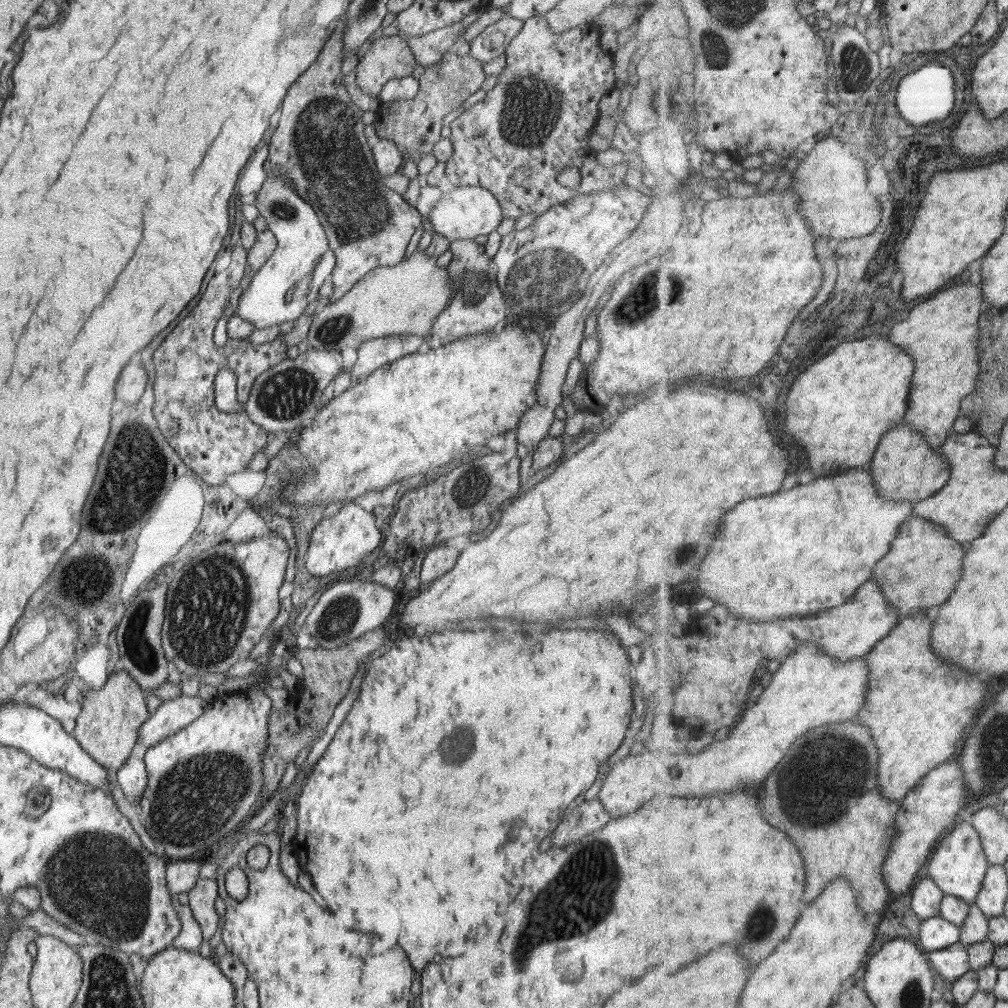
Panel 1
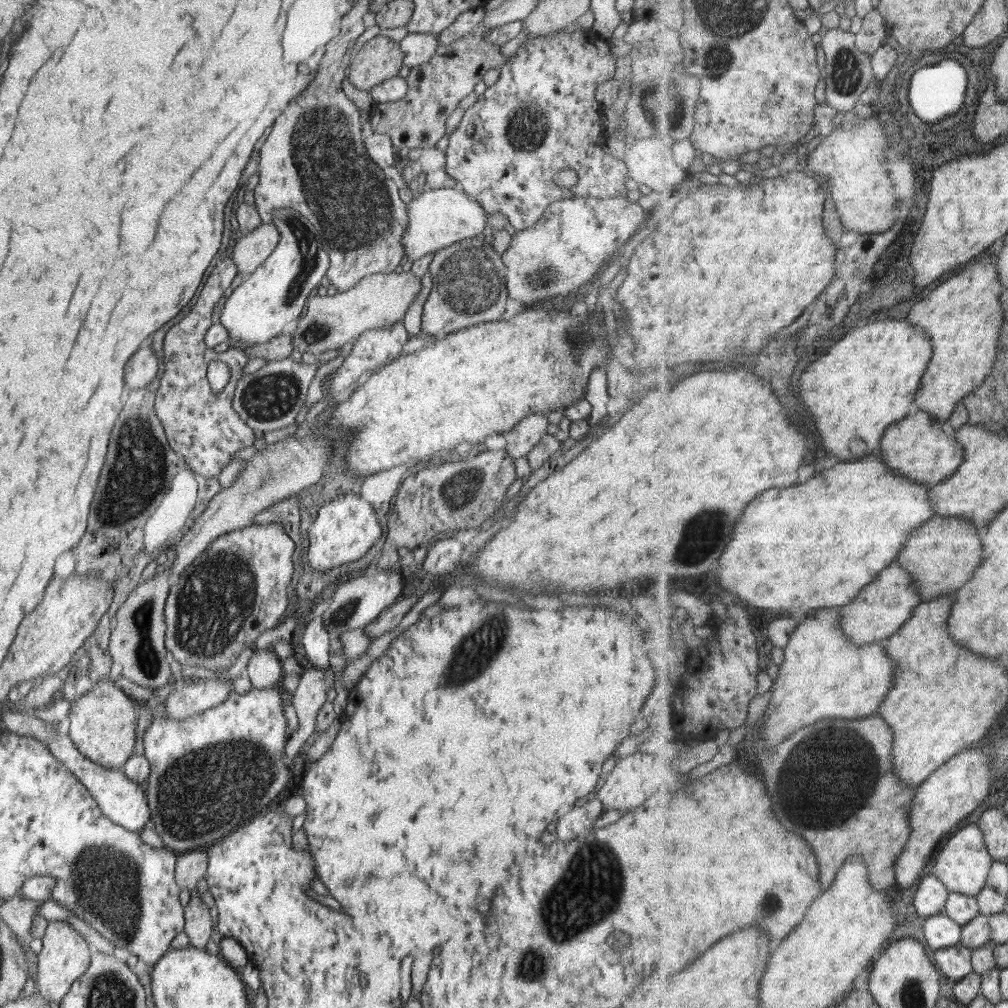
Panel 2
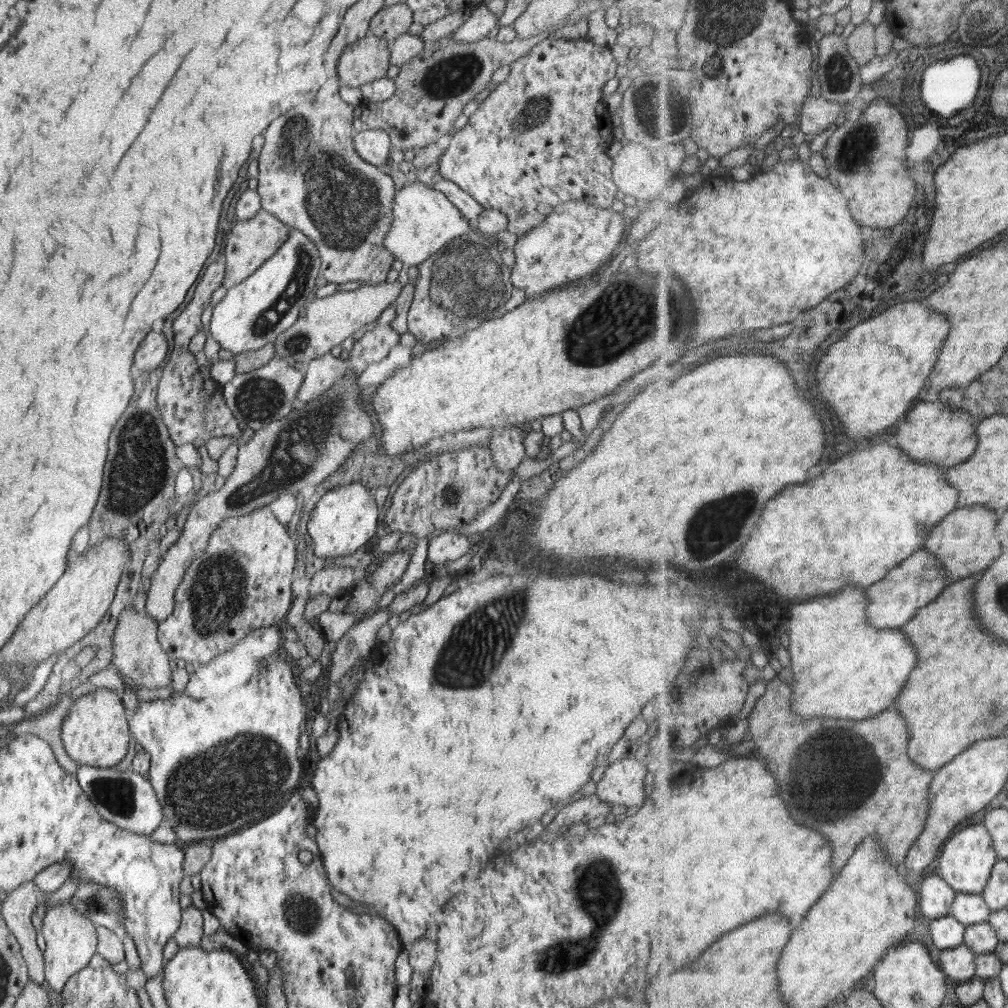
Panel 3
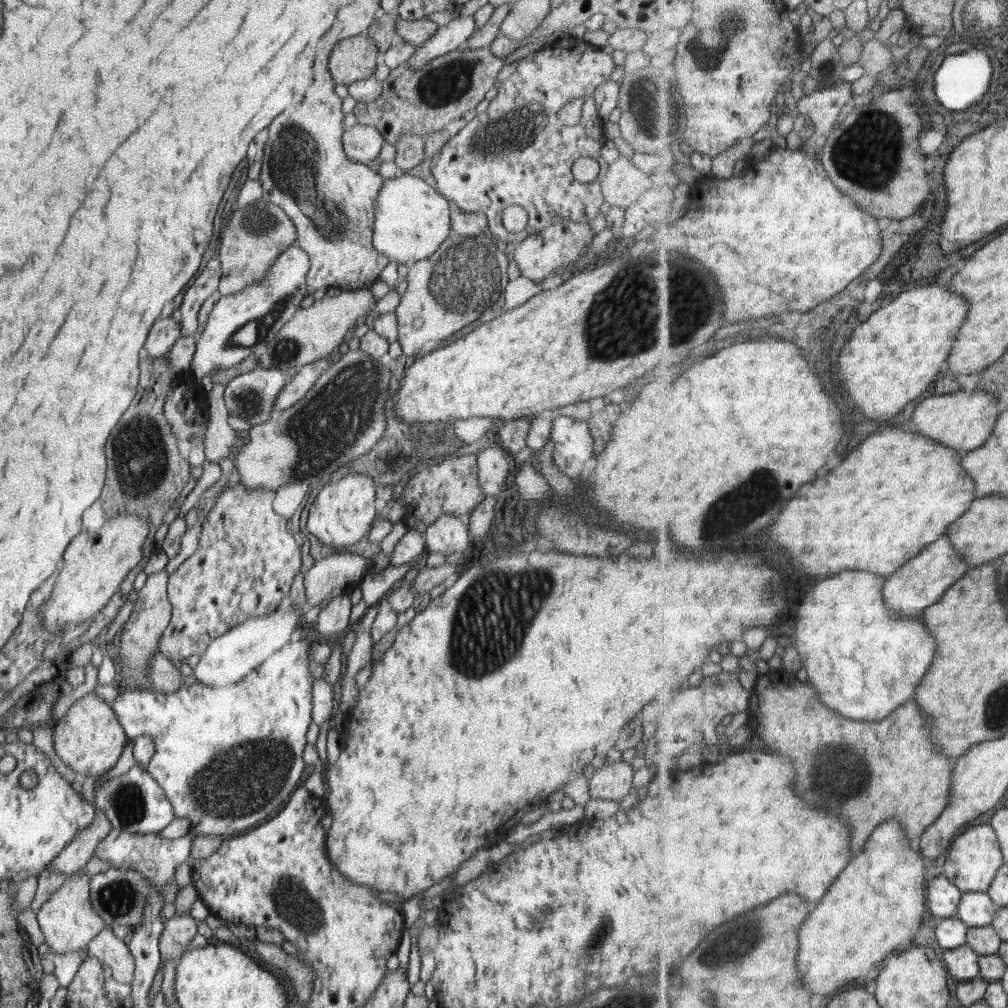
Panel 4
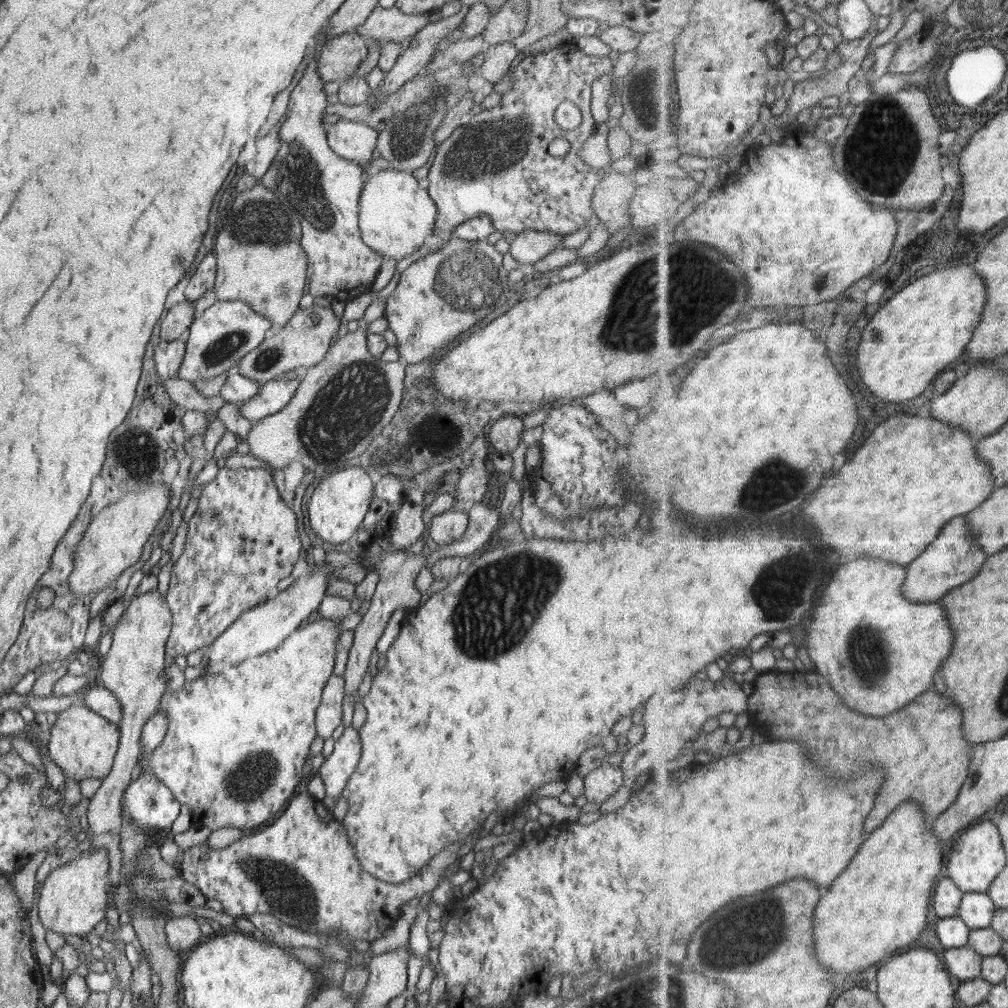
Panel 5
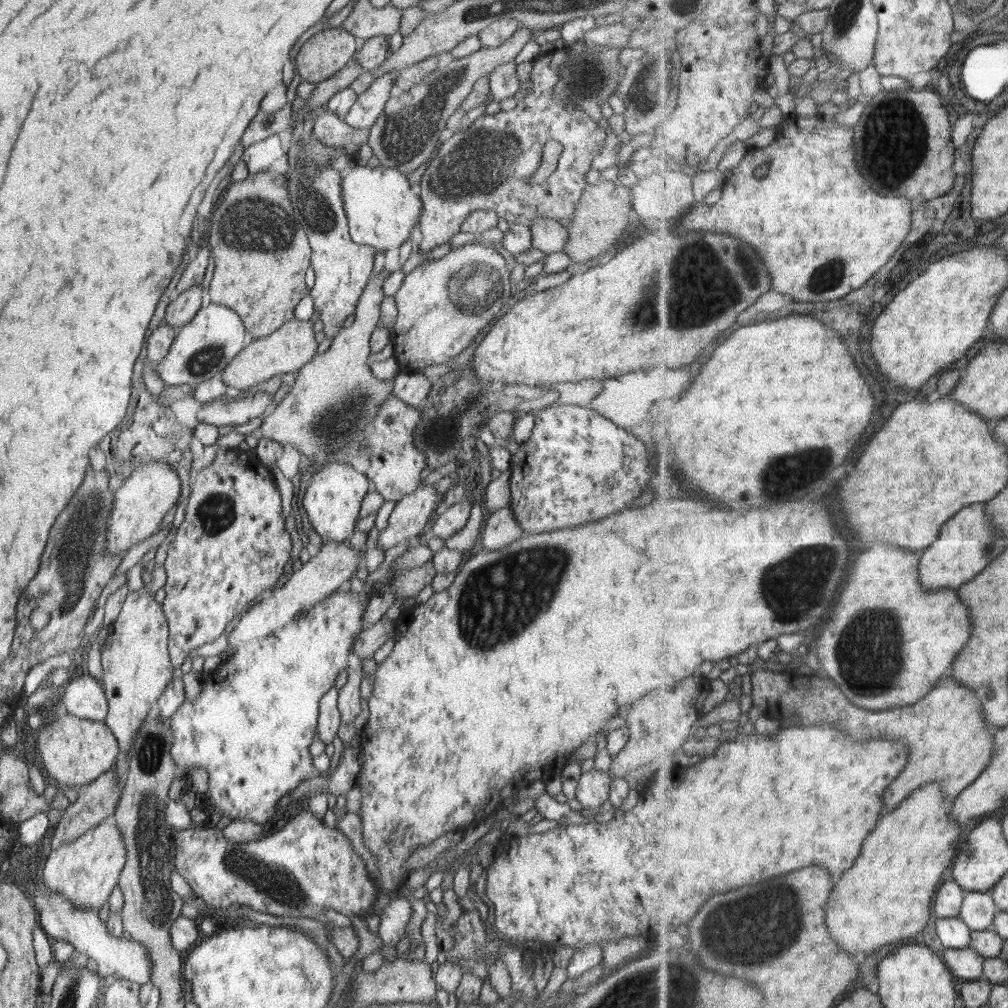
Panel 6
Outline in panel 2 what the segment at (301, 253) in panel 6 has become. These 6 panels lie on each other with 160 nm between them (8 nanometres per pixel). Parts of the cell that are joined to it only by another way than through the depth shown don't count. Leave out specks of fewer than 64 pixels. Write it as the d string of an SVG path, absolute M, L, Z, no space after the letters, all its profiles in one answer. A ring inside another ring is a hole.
M261 223L256 230L239 237L231 256L239 274L244 277L252 274L272 254L279 240L274 223Z

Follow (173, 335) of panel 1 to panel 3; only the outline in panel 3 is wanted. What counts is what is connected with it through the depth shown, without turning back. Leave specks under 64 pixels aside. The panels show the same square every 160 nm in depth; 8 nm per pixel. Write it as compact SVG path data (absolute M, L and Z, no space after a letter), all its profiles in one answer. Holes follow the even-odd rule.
M220 258L206 268L204 276L196 284L192 300L173 321L175 349L172 350L159 380L157 405L168 430L169 438L176 447L192 444L196 449L199 449L212 438L232 436L237 439L242 435L243 427L232 416L223 395L223 387L212 379L210 370L205 370L198 365L196 355L188 348L192 337L202 330L205 323L202 320L207 320L212 292L223 286L224 279L225 261Z

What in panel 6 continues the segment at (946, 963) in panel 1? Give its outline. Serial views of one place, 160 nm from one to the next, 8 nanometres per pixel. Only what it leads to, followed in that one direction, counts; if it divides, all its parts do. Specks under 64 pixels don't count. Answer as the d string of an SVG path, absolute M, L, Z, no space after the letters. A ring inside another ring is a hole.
M972 946L961 949L947 948L945 951L945 961L953 968L953 972L967 980L985 978L987 960L986 956Z

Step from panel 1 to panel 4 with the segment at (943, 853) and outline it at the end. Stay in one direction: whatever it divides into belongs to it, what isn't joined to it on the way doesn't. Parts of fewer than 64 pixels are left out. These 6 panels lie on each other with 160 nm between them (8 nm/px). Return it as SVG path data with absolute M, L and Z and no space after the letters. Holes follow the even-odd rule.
M991 823L976 825L960 835L947 855L944 874L950 877L966 894L968 892L989 893L992 883L1007 863L999 832Z

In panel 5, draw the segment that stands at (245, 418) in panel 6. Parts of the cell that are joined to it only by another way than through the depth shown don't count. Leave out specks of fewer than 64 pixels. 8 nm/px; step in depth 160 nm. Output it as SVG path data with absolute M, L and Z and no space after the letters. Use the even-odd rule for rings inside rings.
M298 371L296 379L276 380L265 382L262 388L246 404L239 406L240 414L246 420L256 423L263 418L280 412L296 394L301 383L302 371Z

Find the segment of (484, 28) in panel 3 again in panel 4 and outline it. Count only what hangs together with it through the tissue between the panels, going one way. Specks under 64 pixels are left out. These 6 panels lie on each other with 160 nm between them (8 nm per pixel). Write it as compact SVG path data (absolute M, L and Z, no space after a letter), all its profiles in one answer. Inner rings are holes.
M459 16L439 29L409 58L408 68L420 70L434 57L442 56L464 45L475 33L476 20L472 16Z

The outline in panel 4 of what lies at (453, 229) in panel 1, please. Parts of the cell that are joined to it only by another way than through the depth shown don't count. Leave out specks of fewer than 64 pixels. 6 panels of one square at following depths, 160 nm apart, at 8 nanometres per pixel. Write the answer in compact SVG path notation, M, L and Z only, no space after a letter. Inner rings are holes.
M401 171L394 179L386 179L377 196L376 208L373 246L390 261L409 265L428 258L449 237L450 202L420 177Z

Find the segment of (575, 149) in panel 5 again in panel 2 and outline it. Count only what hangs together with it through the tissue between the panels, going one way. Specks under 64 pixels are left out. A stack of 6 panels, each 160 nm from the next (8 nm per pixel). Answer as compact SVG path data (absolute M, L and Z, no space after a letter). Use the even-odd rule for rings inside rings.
M586 30L537 37L528 35L524 44L500 66L498 82L486 88L477 102L465 110L459 125L449 136L444 172L457 180L459 188L473 196L487 213L499 212L506 216L516 231L530 228L555 200L626 196L628 189L625 182L634 177L629 159L606 153L606 137L601 127L604 106L596 100L598 86L614 77L616 59L613 43L602 41ZM565 168L571 168L579 176L574 187L562 187L555 183L555 176Z

